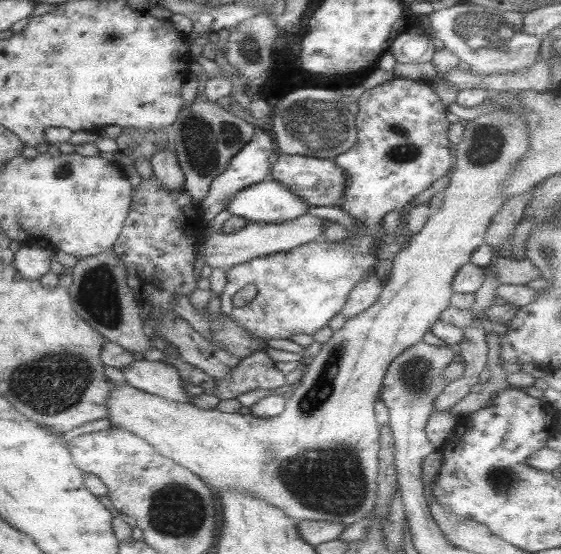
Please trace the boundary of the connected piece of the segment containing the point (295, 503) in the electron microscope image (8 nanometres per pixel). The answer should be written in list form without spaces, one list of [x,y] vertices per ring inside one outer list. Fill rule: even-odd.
[[[497,92],[489,96],[494,108],[488,110],[479,118],[463,122],[463,136],[456,144],[453,150],[452,158],[454,158],[453,165],[449,171],[449,180],[447,188],[443,190],[443,200],[439,205],[436,215],[429,216],[427,222],[421,226],[421,230],[417,234],[408,234],[403,247],[395,257],[391,260],[390,274],[382,283],[382,289],[371,306],[368,306],[363,312],[356,314],[353,318],[347,318],[345,323],[339,330],[332,332],[331,337],[326,342],[323,342],[319,348],[319,352],[315,354],[309,364],[304,367],[303,374],[299,379],[296,389],[291,391],[291,396],[285,401],[284,409],[273,418],[257,418],[252,414],[240,413],[225,413],[215,409],[199,409],[189,402],[175,402],[167,400],[160,396],[155,396],[141,390],[137,390],[129,385],[114,385],[109,391],[106,407],[106,419],[111,421],[111,427],[117,427],[131,434],[137,435],[139,438],[148,442],[160,455],[175,464],[191,471],[197,478],[200,478],[212,491],[217,490],[246,490],[250,496],[254,496],[275,508],[278,508],[285,516],[288,516],[296,523],[303,520],[318,520],[319,522],[340,522],[344,527],[353,524],[365,518],[369,511],[374,508],[376,499],[376,478],[378,476],[378,426],[374,417],[374,404],[378,400],[379,389],[383,374],[385,374],[387,365],[395,358],[402,350],[408,346],[415,344],[422,340],[423,335],[429,331],[429,328],[439,319],[440,312],[448,307],[449,296],[452,294],[451,281],[455,276],[457,270],[468,263],[470,255],[473,250],[483,244],[487,228],[491,224],[493,214],[505,204],[505,197],[503,197],[503,180],[507,178],[506,174],[515,166],[518,158],[527,150],[528,134],[524,123],[524,114],[522,106],[519,104],[518,96],[513,92]]]

